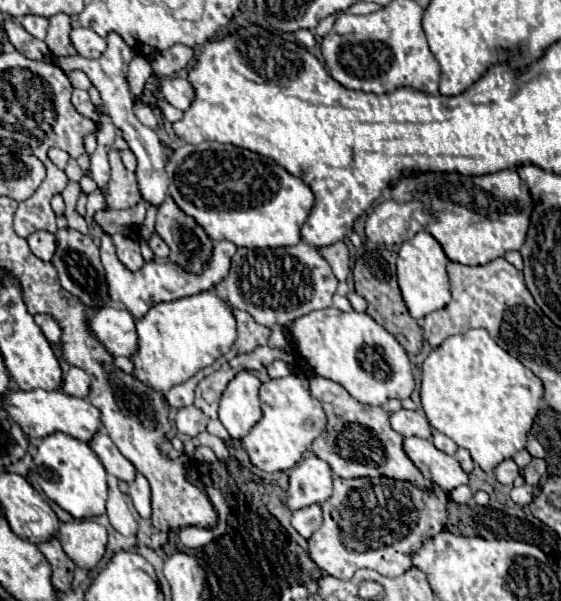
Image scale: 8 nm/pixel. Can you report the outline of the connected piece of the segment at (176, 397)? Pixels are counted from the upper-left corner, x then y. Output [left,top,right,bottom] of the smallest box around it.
[166,377,200,409]

